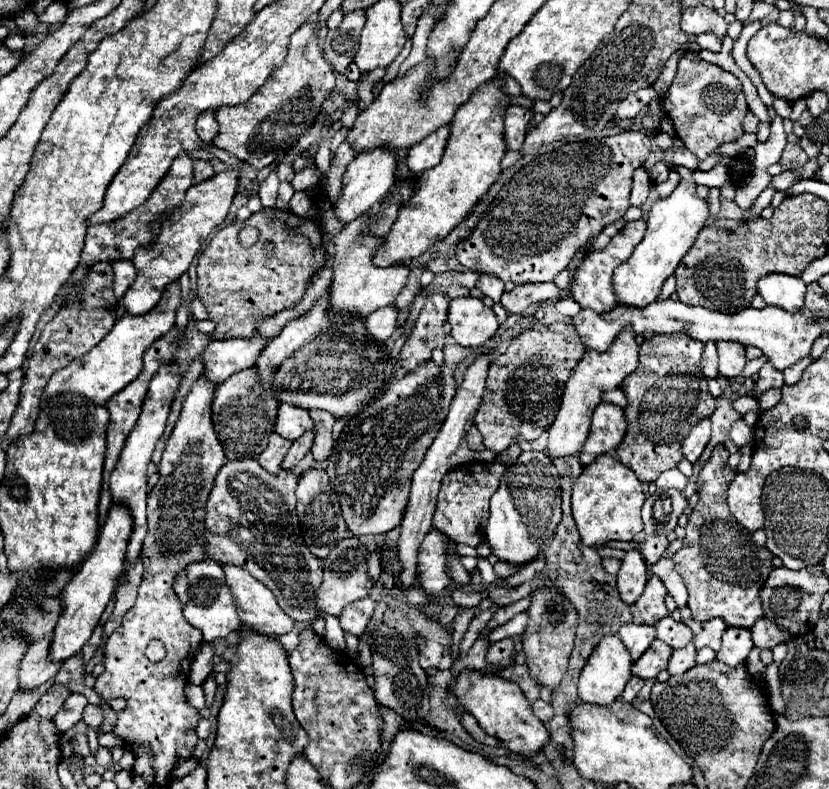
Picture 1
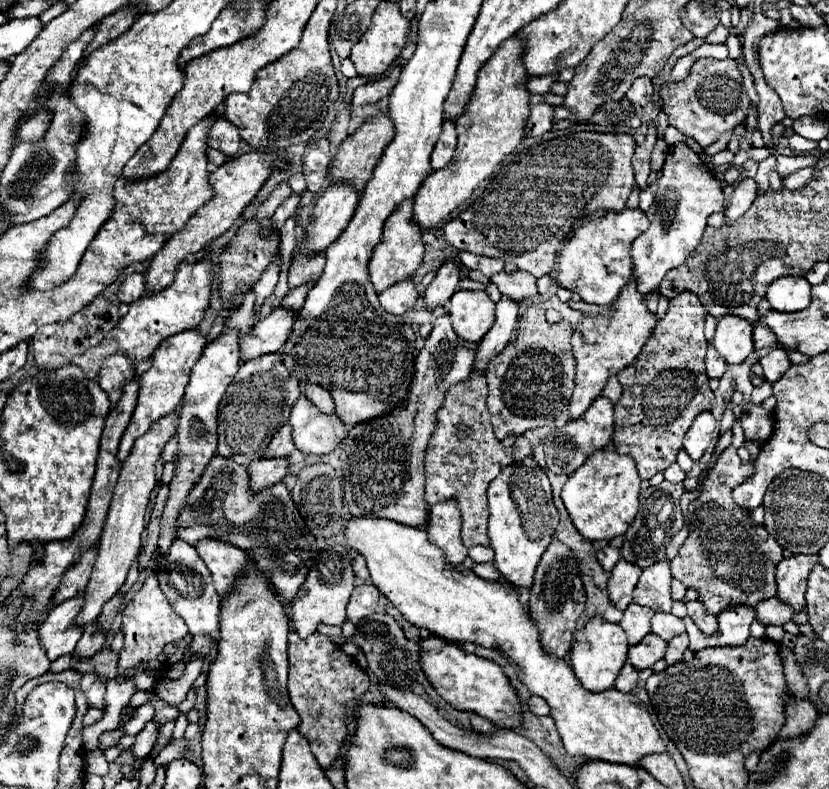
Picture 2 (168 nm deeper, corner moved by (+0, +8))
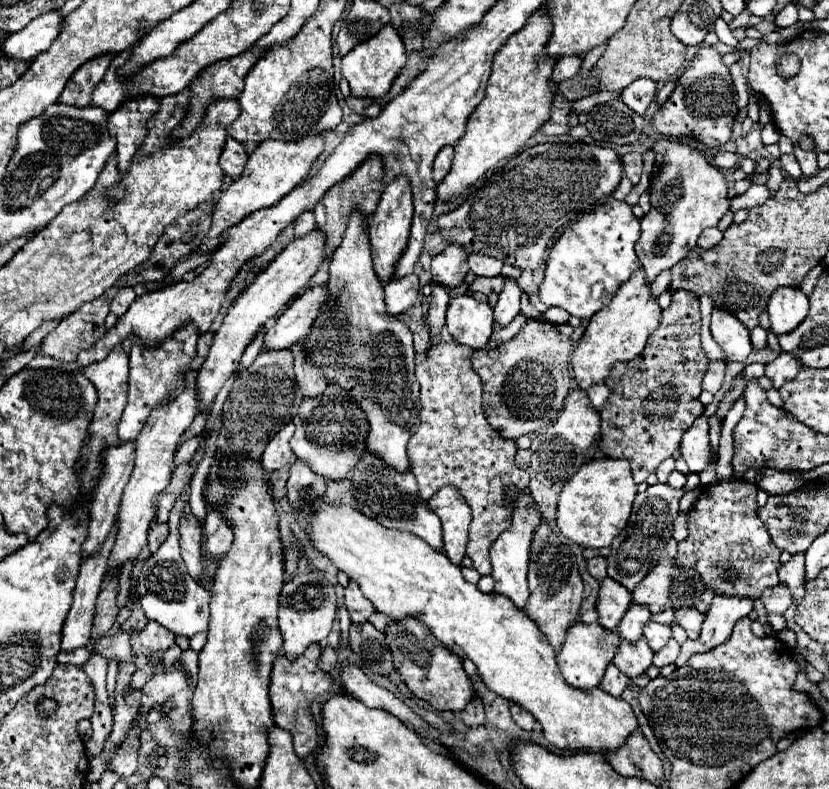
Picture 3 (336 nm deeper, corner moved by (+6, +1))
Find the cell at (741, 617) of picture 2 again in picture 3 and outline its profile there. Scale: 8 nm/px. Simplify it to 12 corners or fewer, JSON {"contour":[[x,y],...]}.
{"contour":[[715,596],[700,637],[686,641],[674,661],[682,667],[732,635],[752,611],[752,599]]}

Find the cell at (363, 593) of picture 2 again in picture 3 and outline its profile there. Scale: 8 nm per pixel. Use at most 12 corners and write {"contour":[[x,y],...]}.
{"contour":[[356,581],[348,583],[344,599],[352,623],[366,623],[374,605]]}

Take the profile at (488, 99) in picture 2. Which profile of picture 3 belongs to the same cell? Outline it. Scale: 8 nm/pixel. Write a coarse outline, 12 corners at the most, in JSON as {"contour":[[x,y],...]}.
{"contour":[[546,5],[496,53],[440,199],[518,153],[556,97]]}

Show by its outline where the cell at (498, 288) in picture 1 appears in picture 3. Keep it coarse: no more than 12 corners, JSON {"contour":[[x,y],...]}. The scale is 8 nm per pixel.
{"contour":[[482,251],[468,257],[470,271],[480,277],[498,277],[504,263]]}

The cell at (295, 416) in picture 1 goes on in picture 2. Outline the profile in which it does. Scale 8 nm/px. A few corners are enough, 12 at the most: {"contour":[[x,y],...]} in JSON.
{"contour":[[302,394],[290,410],[292,438],[306,454],[326,454],[346,436]]}

